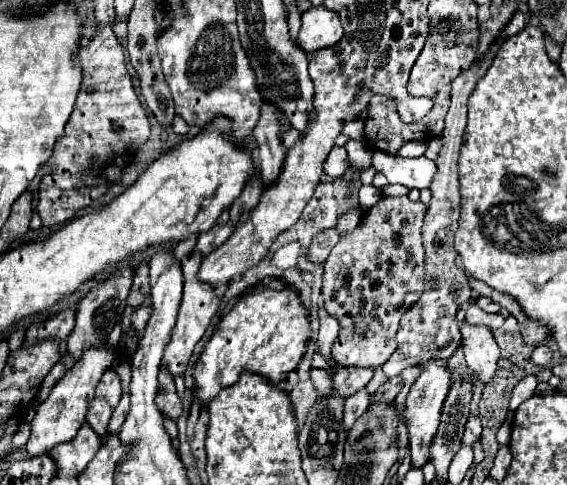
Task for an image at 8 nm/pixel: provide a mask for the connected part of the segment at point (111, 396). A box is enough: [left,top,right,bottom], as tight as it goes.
[86,367,122,435]

